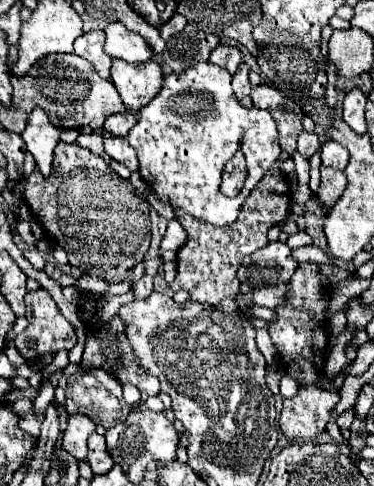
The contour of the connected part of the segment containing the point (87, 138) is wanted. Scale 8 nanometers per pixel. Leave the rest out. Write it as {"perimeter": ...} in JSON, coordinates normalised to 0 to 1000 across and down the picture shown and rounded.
{"perimeter":[[[249,270],[243,278],[211,278],[211,282],[206,282],[206,298],[217,298],[217,302],[227,302],[227,307],[259,315],[259,319],[270,319],[286,335],[297,335],[297,323],[291,323],[291,319],[281,315],[281,307],[275,307],[275,278],[270,278],[270,274]]]}

